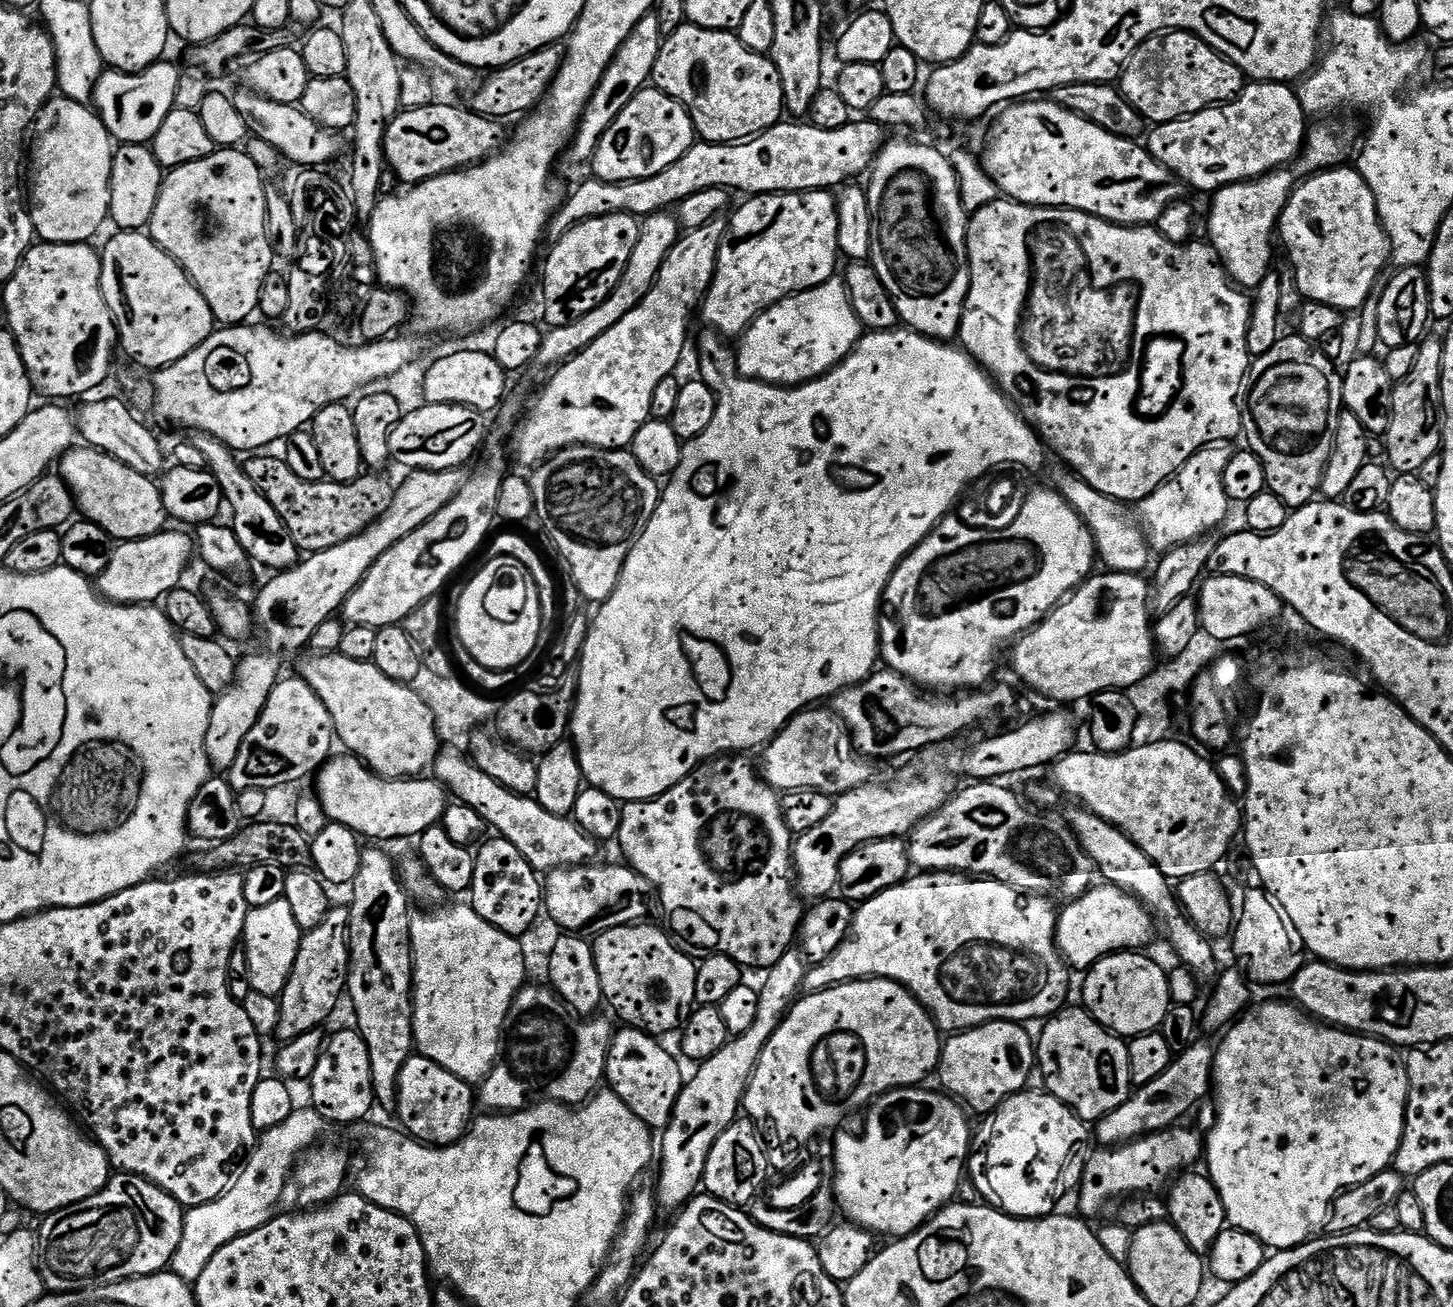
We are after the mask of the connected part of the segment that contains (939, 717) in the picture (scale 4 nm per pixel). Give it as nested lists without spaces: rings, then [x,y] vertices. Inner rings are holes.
[[[877,670],[861,684],[836,693],[834,711],[847,726],[852,745],[859,755],[873,761],[888,760],[891,756],[920,752],[931,744],[940,744],[943,740],[960,736],[963,732],[970,731],[979,720],[984,720],[1003,708],[1015,706],[1016,696],[1010,689],[992,687],[933,698],[904,676],[891,670]]]

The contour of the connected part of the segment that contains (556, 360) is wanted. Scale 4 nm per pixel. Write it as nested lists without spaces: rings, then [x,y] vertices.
[[[671,211],[655,212],[652,216],[643,217],[638,242],[634,246],[634,254],[630,254],[630,262],[626,270],[622,270],[622,278],[618,278],[614,290],[610,290],[606,299],[598,302],[598,306],[590,310],[590,314],[582,314],[582,318],[566,326],[549,327],[548,332],[545,331],[540,337],[540,348],[536,352],[535,363],[559,366],[565,360],[570,360],[579,354],[586,346],[590,346],[590,342],[602,338],[602,334],[606,334],[606,330],[610,330],[614,322],[622,322],[622,318],[626,318],[626,314],[630,314],[630,310],[634,310],[634,306],[638,306],[638,302],[646,298],[646,294],[652,289],[652,283],[656,281],[656,276],[664,264],[664,259],[668,257],[668,251],[672,249],[681,235],[680,221]]]

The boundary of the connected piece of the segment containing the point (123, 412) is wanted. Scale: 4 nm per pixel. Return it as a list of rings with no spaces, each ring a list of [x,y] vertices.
[[[121,397],[118,398],[104,398],[100,402],[90,402],[84,405],[79,412],[77,410],[74,418],[77,433],[89,447],[97,448],[114,458],[118,458],[124,465],[137,470],[143,476],[159,477],[166,468],[166,463],[164,464],[164,456],[166,460],[166,454],[165,452],[163,454],[159,440],[144,423],[139,422],[136,418],[137,413],[129,406],[128,402]]]

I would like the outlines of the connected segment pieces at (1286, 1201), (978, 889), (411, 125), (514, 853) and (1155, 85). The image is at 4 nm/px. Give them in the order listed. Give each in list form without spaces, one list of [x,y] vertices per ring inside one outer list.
[[[1272,1000],[1269,1004],[1257,1003],[1223,1033],[1224,1041],[1215,1049],[1211,1081],[1220,1109],[1216,1112],[1216,1121],[1213,1122],[1208,1136],[1206,1132],[1206,1175],[1214,1182],[1222,1198],[1228,1224],[1246,1234],[1254,1234],[1254,1238],[1262,1241],[1268,1250],[1296,1248],[1299,1244],[1308,1243],[1319,1233],[1316,1231],[1320,1227],[1323,1229],[1327,1225],[1330,1209],[1341,1192],[1346,1192],[1362,1182],[1370,1182],[1374,1174],[1382,1174],[1393,1167],[1396,1151],[1402,1142],[1408,1101],[1408,1066],[1397,1045],[1388,1044],[1376,1036],[1357,1034],[1317,1022],[1295,1003],[1287,1003],[1283,1004],[1280,1000]]]
[[[926,872],[909,875],[908,879],[900,884],[895,884],[890,890],[882,890],[874,898],[863,901],[855,909],[852,918],[852,929],[848,931],[847,938],[820,964],[812,964],[805,971],[803,991],[821,992],[824,988],[833,988],[835,984],[848,984],[852,980],[866,980],[875,978],[878,980],[893,980],[903,988],[907,988],[916,1001],[927,1010],[936,1022],[937,1028],[948,1034],[963,1032],[965,1028],[977,1028],[979,1024],[988,1024],[992,1020],[1011,1020],[1013,1022],[1029,1022],[1028,1020],[1040,1020],[1051,1018],[1065,1007],[1068,996],[1068,975],[1070,969],[1064,962],[1064,957],[1056,949],[1056,918],[1058,908],[1049,897],[1035,894],[1022,894],[1019,888],[1012,888],[997,880],[987,878],[973,878],[968,874],[958,872]]]
[[[435,102],[418,109],[400,110],[385,130],[384,158],[387,167],[391,171],[393,168],[397,178],[411,186],[487,160],[505,143],[505,125],[464,108]]]
[[[485,839],[474,852],[476,861],[470,903],[475,912],[486,918],[486,922],[490,922],[490,926],[498,926],[498,930],[520,938],[542,916],[542,880],[509,840],[491,839]]]
[[[1183,30],[1165,31],[1138,46],[1131,58],[1124,61],[1124,70],[1120,73],[1118,81],[1121,95],[1152,126],[1181,120],[1184,116],[1193,116],[1217,104],[1227,104],[1228,101],[1235,100],[1245,87],[1246,77],[1241,68],[1234,66],[1234,62],[1214,51],[1206,41],[1198,38],[1193,32]]]

